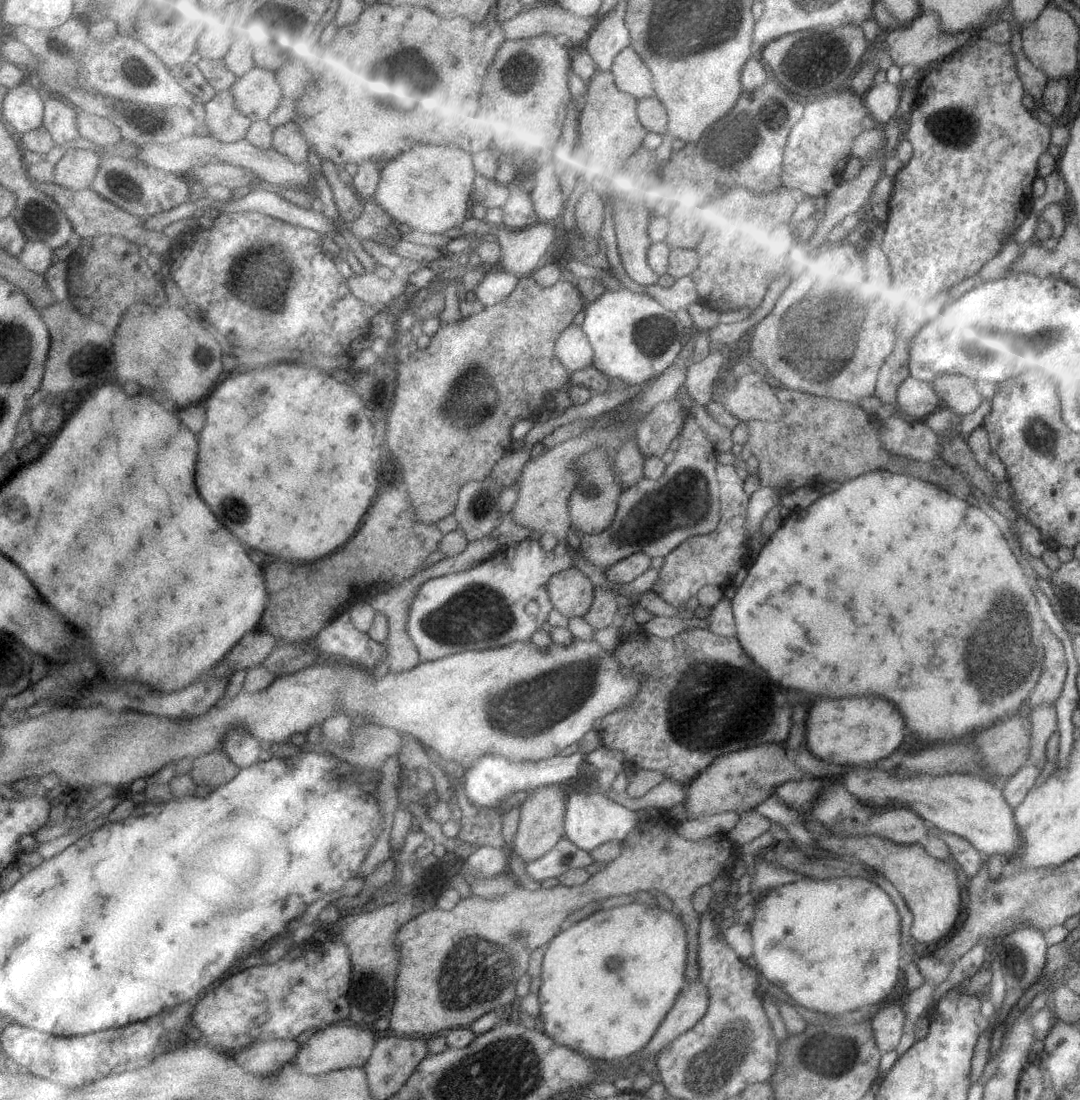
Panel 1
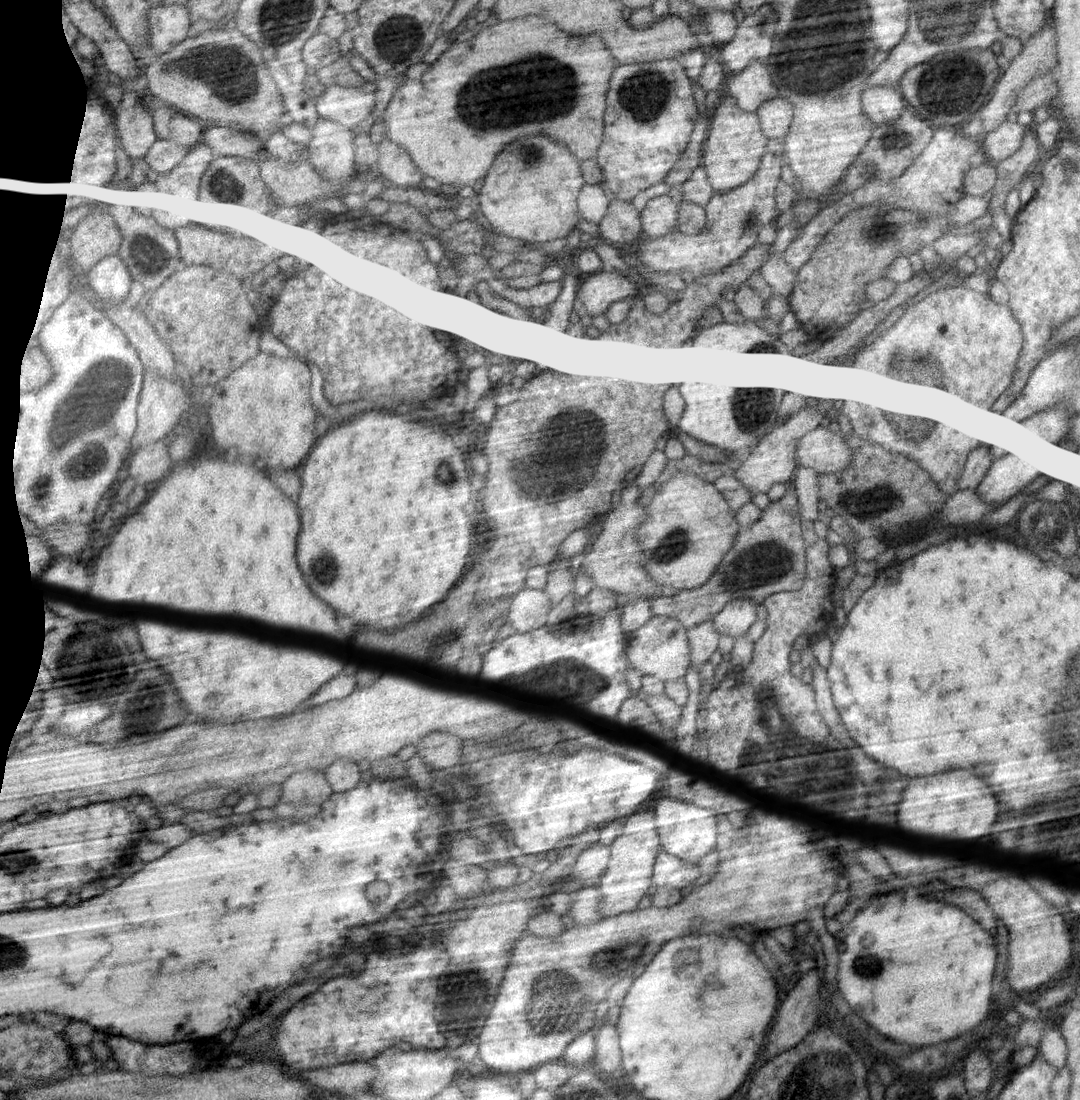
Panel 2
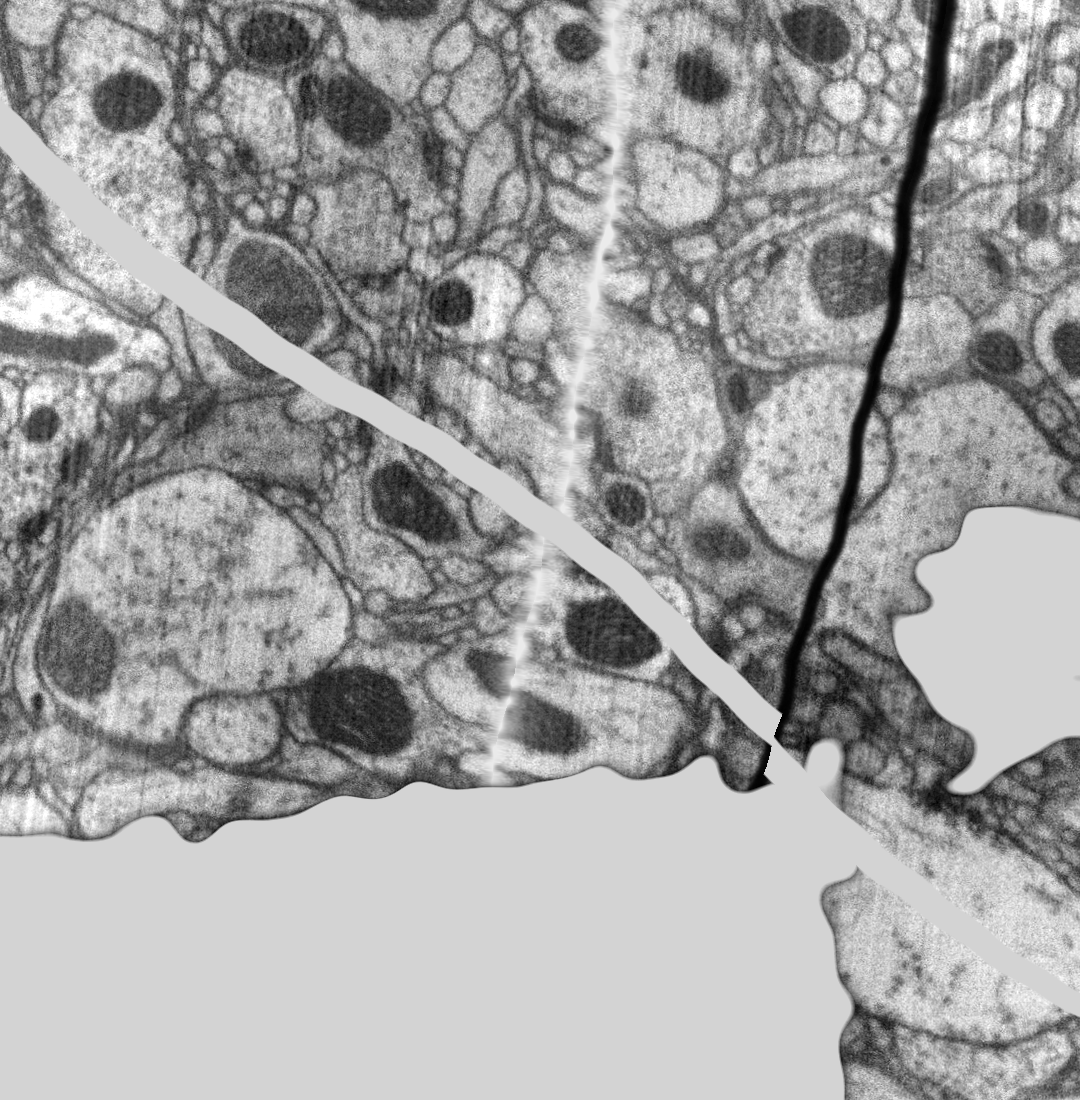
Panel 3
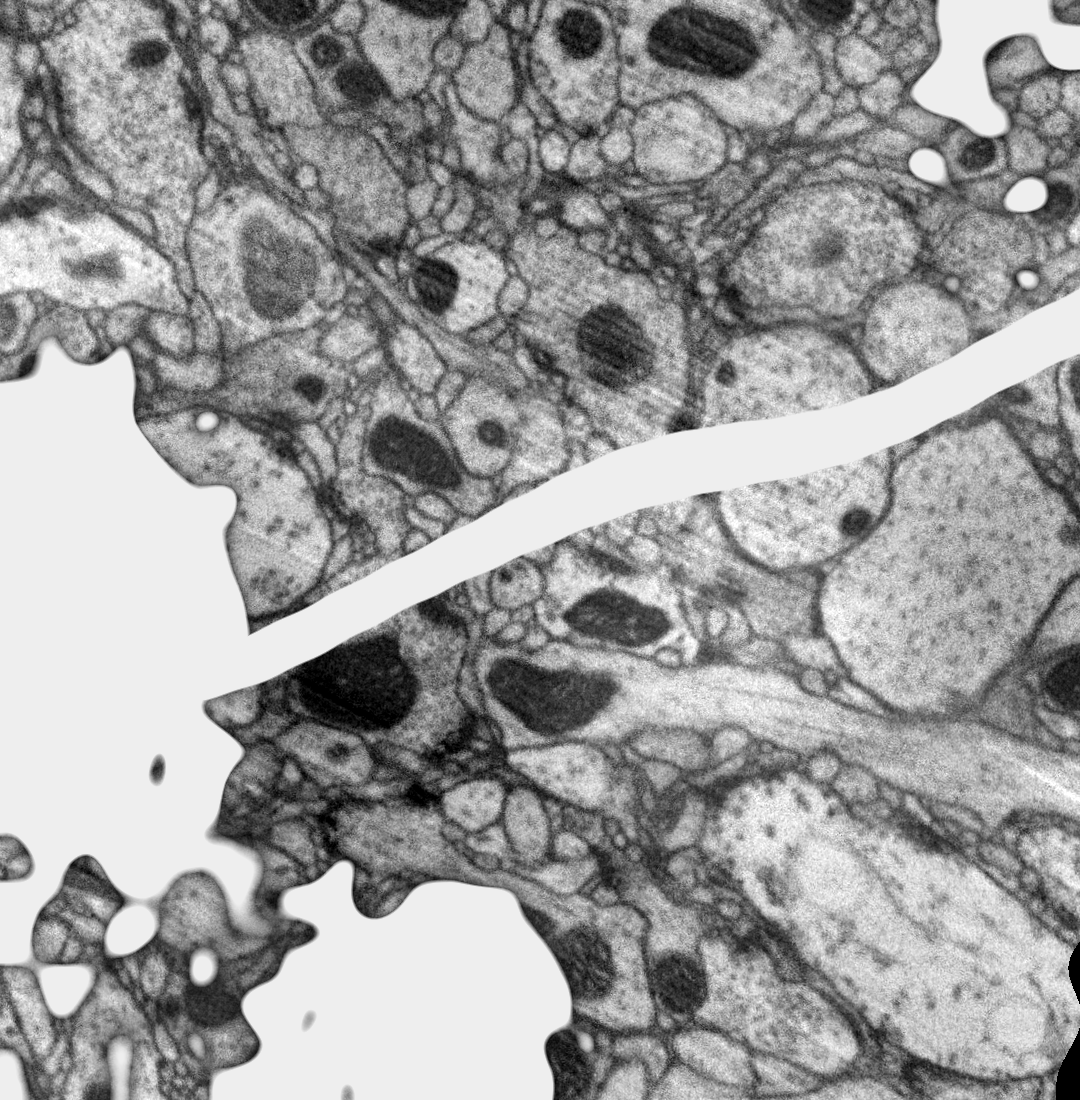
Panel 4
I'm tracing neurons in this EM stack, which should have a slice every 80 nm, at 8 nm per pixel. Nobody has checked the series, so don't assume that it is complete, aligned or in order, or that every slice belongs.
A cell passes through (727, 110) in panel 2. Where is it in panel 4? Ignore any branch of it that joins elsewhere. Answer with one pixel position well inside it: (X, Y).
(487, 79)

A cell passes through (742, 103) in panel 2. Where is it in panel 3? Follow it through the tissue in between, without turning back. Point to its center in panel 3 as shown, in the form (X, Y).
(456, 45)

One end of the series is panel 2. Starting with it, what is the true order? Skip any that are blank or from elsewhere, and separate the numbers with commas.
2, 4, 1, 3

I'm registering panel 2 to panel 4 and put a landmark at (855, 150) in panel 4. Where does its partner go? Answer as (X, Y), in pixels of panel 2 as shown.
(358, 194)

